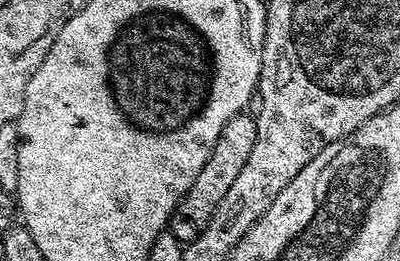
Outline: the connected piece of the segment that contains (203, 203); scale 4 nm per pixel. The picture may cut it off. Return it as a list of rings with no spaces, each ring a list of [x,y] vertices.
[[[249,113],[231,117],[231,121],[223,125],[223,133],[219,133],[219,141],[215,141],[215,149],[211,149],[211,157],[207,157],[207,165],[199,169],[199,177],[191,181],[191,189],[183,193],[179,205],[169,218],[167,229],[182,245],[195,241],[195,237],[199,237],[199,233],[207,229],[211,217],[215,217],[215,209],[219,209],[224,195],[231,189],[235,177],[239,177],[243,165],[247,165],[247,156],[255,146],[256,132],[257,120]]]

